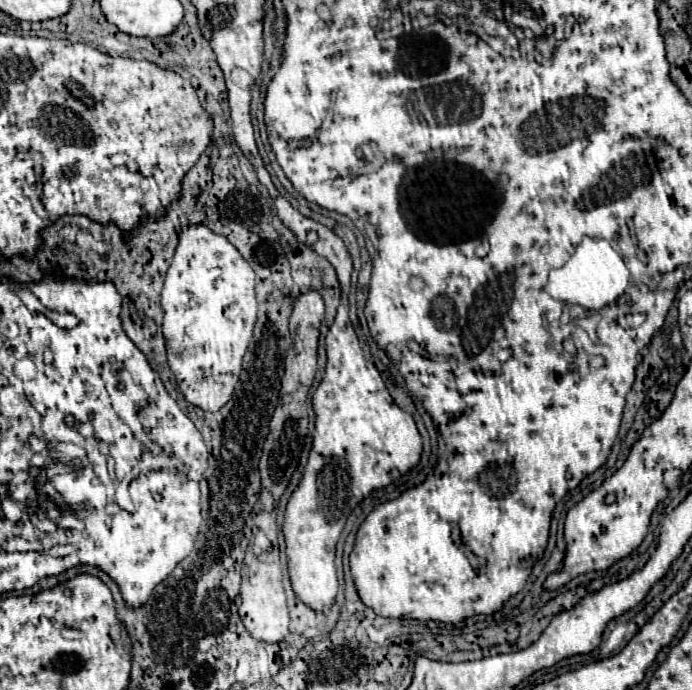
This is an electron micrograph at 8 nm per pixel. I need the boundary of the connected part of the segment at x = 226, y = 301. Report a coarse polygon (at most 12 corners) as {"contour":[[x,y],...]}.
{"contour":[[189,226],[167,270],[167,362],[189,404],[233,396],[255,274]]}

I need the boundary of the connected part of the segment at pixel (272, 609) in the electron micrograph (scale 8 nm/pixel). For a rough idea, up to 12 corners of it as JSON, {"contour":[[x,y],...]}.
{"contour":[[245,554],[239,618],[255,640],[289,634],[277,554]]}

